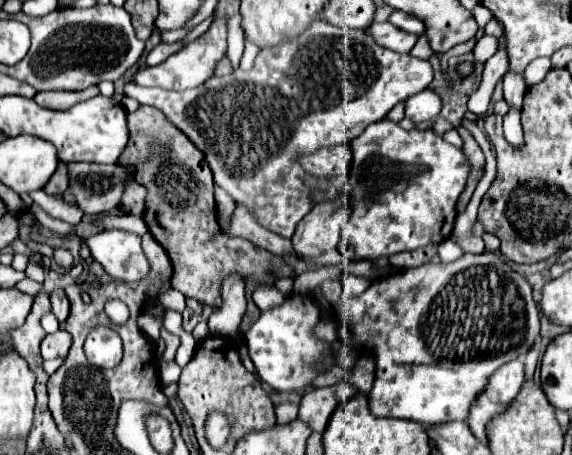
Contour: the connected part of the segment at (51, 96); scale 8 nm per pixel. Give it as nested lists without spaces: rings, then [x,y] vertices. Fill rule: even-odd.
[[[87,87],[83,91],[43,91],[33,97],[33,101],[45,109],[69,109],[75,103],[87,101],[99,95],[97,87]]]

